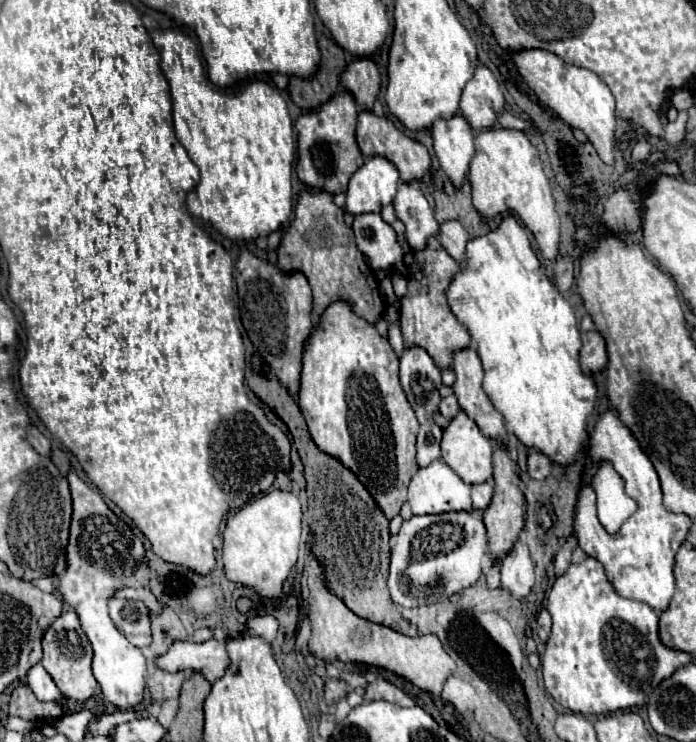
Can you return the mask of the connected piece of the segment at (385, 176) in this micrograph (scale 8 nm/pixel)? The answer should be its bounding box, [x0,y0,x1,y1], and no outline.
[345,158,399,216]

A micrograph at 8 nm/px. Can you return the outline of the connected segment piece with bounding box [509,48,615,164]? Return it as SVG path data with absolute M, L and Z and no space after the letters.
M521 50L511 52L511 60L517 66L517 72L525 80L525 84L537 94L541 102L545 102L567 126L583 130L589 142L595 146L597 154L605 164L613 164L613 146L615 146L615 98L605 82L597 78L597 74L565 64L559 56L547 50Z

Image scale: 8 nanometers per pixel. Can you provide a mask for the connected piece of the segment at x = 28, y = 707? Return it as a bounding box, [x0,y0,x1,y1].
[9,684,63,722]

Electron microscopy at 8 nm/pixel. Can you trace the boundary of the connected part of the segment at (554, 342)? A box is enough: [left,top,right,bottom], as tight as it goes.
[447,216,597,464]

